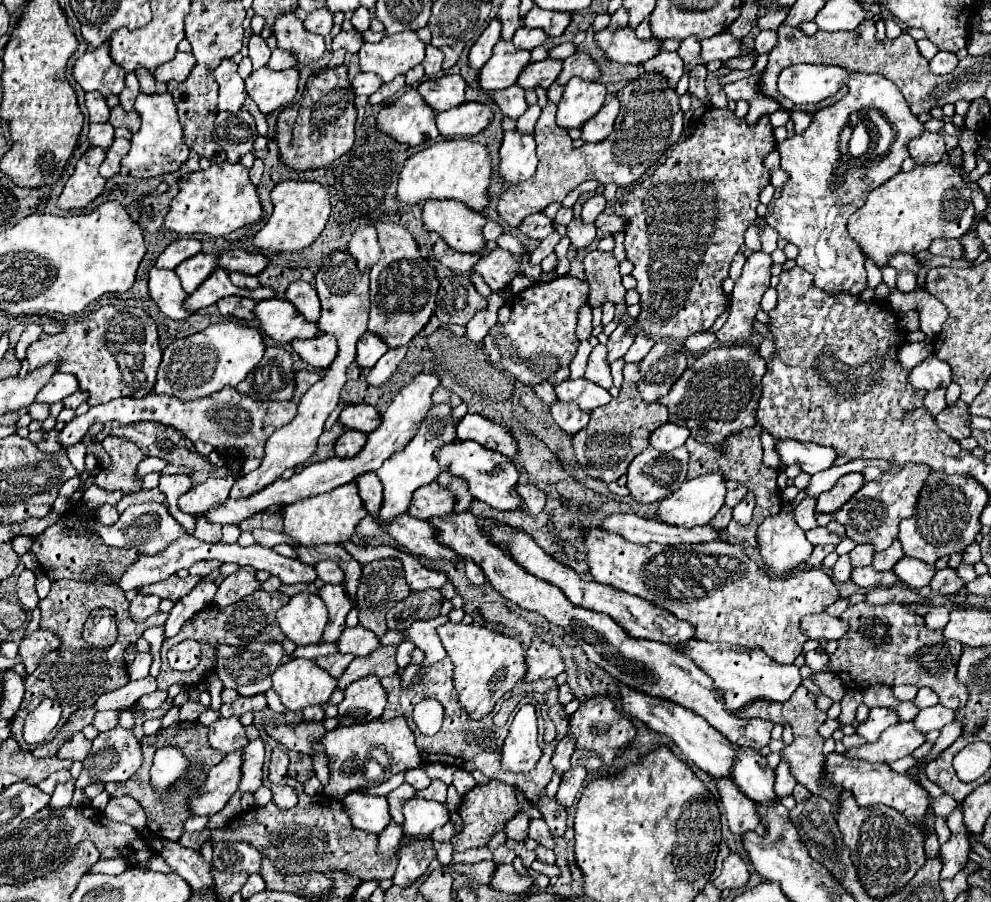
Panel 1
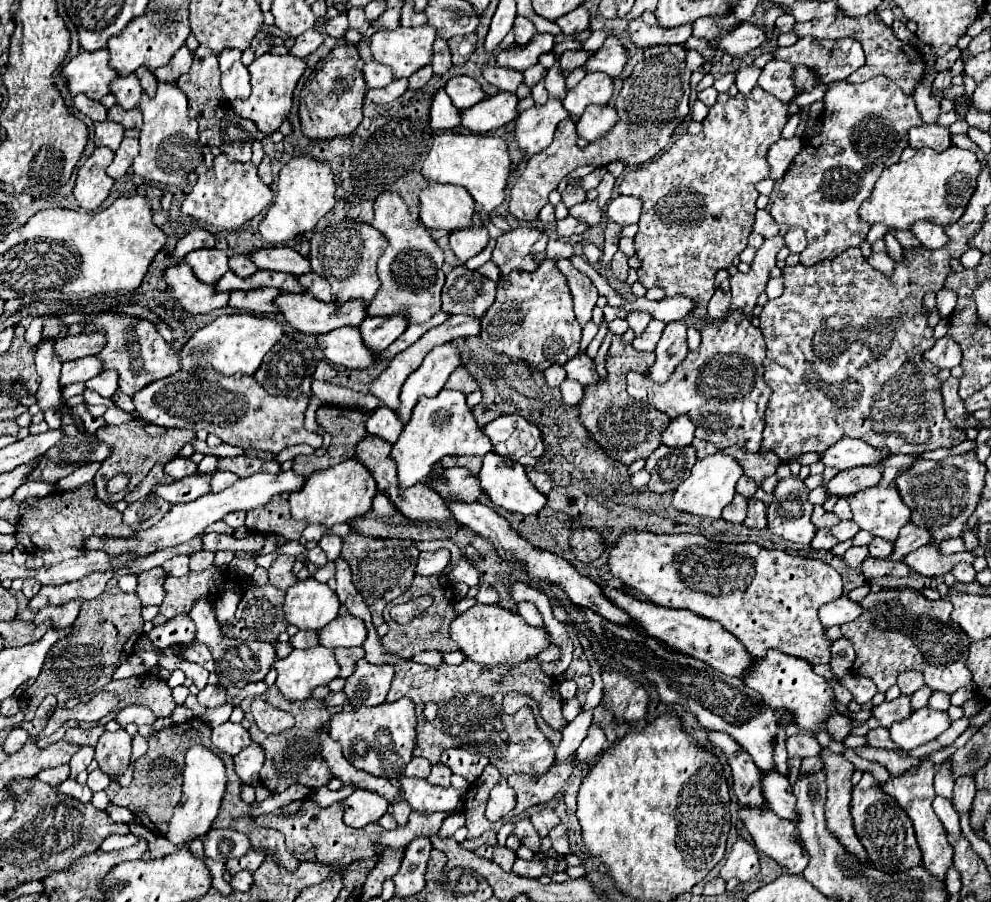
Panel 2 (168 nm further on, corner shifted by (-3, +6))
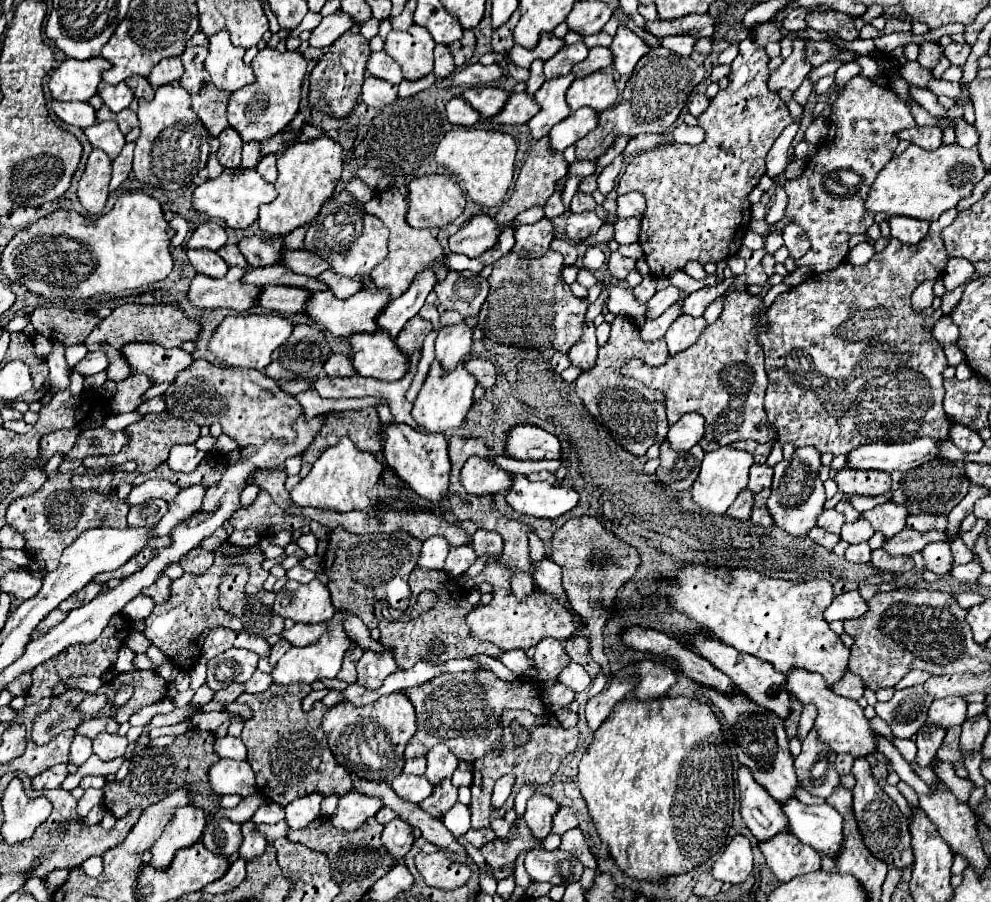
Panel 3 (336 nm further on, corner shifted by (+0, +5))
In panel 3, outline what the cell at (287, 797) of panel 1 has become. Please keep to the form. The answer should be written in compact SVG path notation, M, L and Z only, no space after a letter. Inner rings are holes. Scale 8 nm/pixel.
M272 684L268 692L240 694L236 700L252 710L252 716L246 720L240 738L248 748L248 762L256 772L256 784L270 796L272 802L282 806L310 792L342 796L352 788L350 774L332 756L320 726L328 708L318 700L310 712L302 710L302 700L310 692L312 688L306 684Z

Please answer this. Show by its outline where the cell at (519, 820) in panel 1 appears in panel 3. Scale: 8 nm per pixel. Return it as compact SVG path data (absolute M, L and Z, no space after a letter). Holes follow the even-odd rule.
M558 808L552 820L552 834L562 834L564 830L572 830L578 826L578 818L574 816L572 808Z

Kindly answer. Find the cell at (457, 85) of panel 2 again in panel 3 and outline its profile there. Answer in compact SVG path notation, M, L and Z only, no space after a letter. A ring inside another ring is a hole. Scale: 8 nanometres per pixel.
M476 86L476 88L466 88L462 92L462 98L482 114L482 118L490 118L498 114L510 94L500 90L500 88L490 88L490 86Z

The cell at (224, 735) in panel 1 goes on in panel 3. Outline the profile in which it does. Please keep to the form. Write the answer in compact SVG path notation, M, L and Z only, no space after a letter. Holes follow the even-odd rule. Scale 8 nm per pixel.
M234 736L216 738L216 742L214 742L214 752L216 752L220 758L246 760L246 748L244 748L244 744L242 744L240 738L234 738Z

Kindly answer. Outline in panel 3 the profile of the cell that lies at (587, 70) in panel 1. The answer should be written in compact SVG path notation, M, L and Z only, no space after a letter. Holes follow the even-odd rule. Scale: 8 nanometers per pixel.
M620 26L614 40L612 40L612 46L610 46L610 52L614 56L614 62L612 62L612 68L622 74L622 76L630 76L636 62L648 52L650 48L626 26Z

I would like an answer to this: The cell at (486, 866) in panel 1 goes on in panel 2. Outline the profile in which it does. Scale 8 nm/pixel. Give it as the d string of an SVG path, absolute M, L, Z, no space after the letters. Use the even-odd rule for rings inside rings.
M481 845L475 853L499 863L503 871L511 871L511 867L515 863L515 853L507 847L503 847L503 845L493 845L493 847L491 845Z

